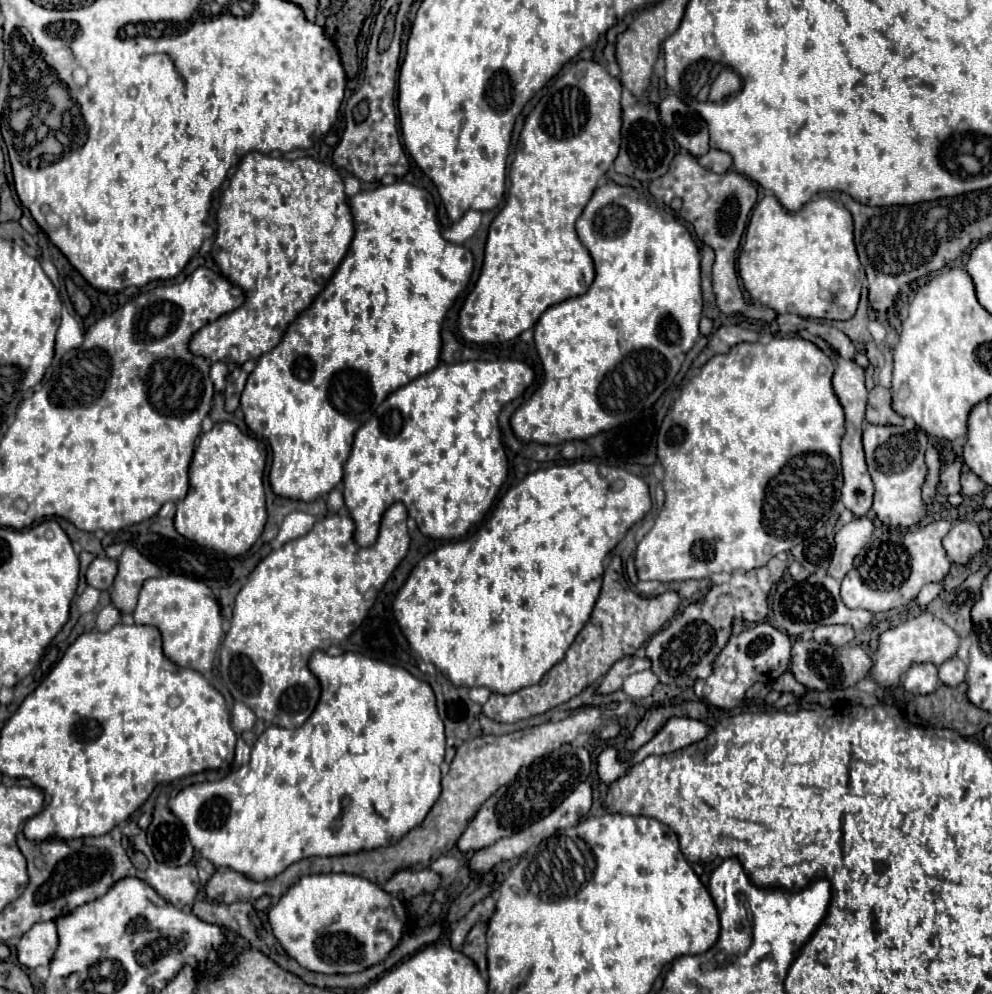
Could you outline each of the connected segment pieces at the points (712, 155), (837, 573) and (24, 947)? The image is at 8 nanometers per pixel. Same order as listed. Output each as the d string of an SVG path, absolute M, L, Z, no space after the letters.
M709 150L705 156L699 156L699 164L705 166L707 170L715 172L715 174L723 174L727 170L731 170L733 166L733 160L727 152L721 152L721 150Z
M865 516L853 518L849 524L839 528L839 532L835 534L835 552L827 568L827 574L835 580L841 580L851 570L855 556L869 542L871 534L873 534L873 522Z
M39 922L17 944L17 958L27 968L49 966L59 944L55 922Z

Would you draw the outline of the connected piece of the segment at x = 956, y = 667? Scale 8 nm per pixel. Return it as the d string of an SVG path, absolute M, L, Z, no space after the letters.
M951 658L939 666L939 678L947 686L957 686L959 682L965 680L965 674L967 666L959 658Z

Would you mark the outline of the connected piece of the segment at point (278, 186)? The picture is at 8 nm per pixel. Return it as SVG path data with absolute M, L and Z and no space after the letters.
M259 152L243 156L221 198L221 208L217 212L217 238L211 254L219 264L221 274L245 292L245 304L203 326L191 338L189 350L197 356L201 354L203 358L209 358L211 362L231 360L235 364L243 364L273 350L283 340L289 324L307 310L323 290L323 282L319 278L331 278L335 274L353 240L353 216L349 204L345 206L345 200L345 182L341 174L313 158L299 158L297 166L297 162Z

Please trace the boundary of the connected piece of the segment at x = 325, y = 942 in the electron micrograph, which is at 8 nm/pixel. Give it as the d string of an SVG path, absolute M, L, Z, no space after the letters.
M313 874L301 876L281 900L269 910L269 924L277 942L285 952L295 958L303 968L319 974L355 974L383 962L389 952L399 944L405 924L395 912L397 900L381 886L355 874Z

